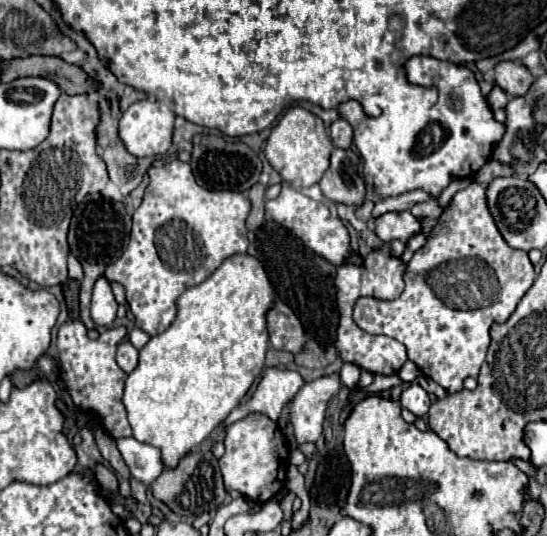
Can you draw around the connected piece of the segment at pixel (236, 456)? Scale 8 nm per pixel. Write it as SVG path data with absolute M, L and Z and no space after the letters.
M247 414L243 420L237 420L227 428L225 456L219 460L225 490L239 490L247 500L261 504L271 500L283 488L287 456L289 448L275 422L269 422L263 414Z

